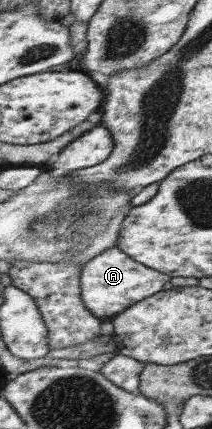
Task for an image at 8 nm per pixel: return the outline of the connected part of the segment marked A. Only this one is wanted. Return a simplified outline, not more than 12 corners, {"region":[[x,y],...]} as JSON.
{"region":[[118,246],[85,264],[84,303],[104,322],[168,288]]}

